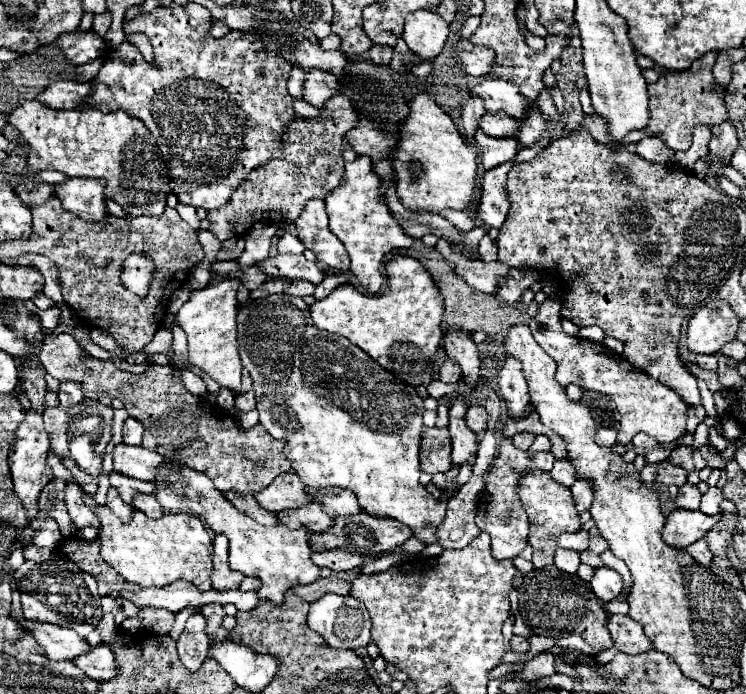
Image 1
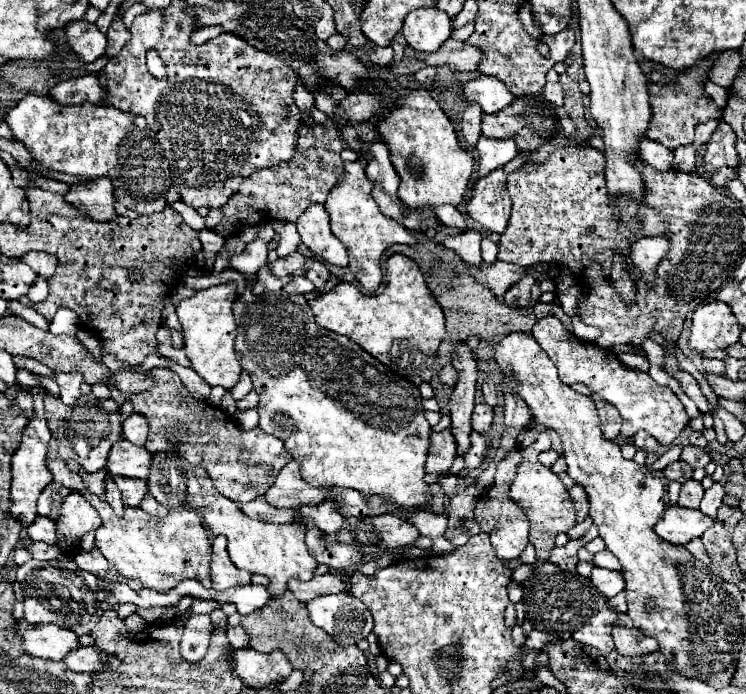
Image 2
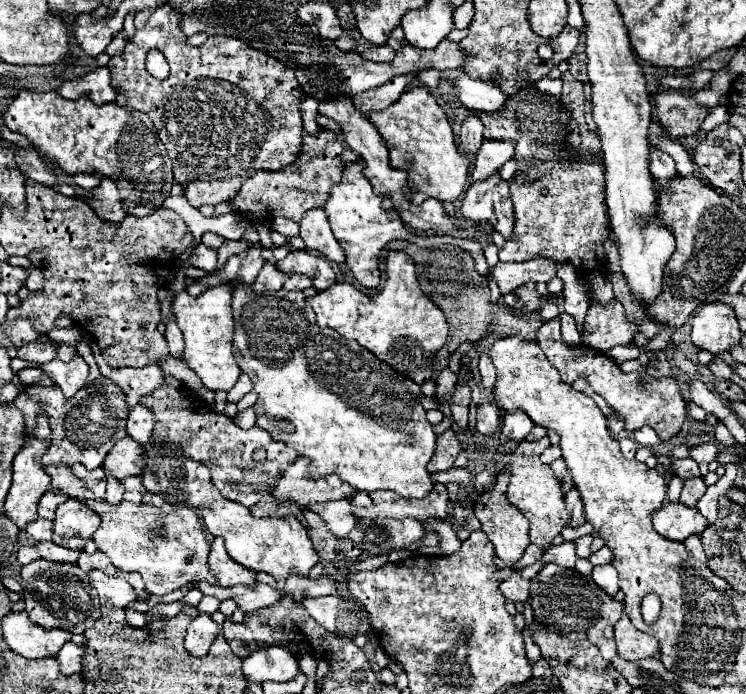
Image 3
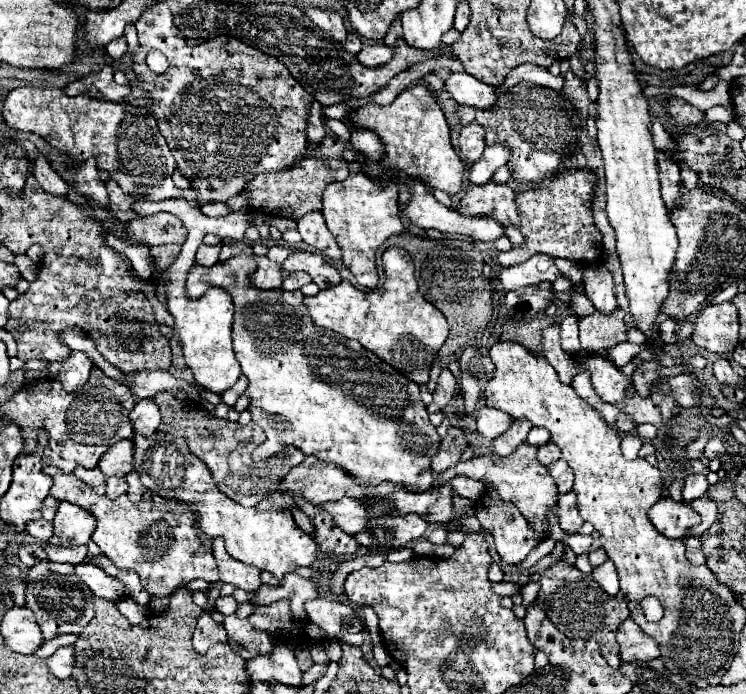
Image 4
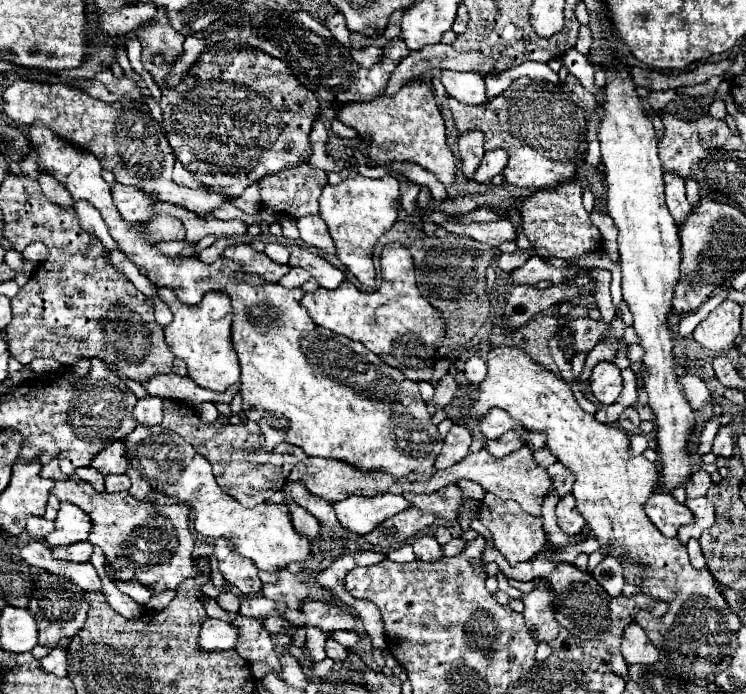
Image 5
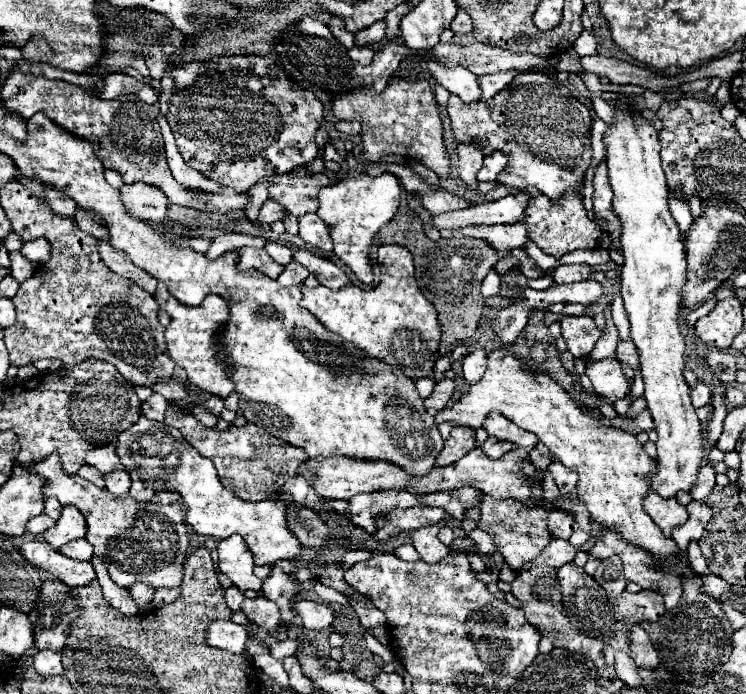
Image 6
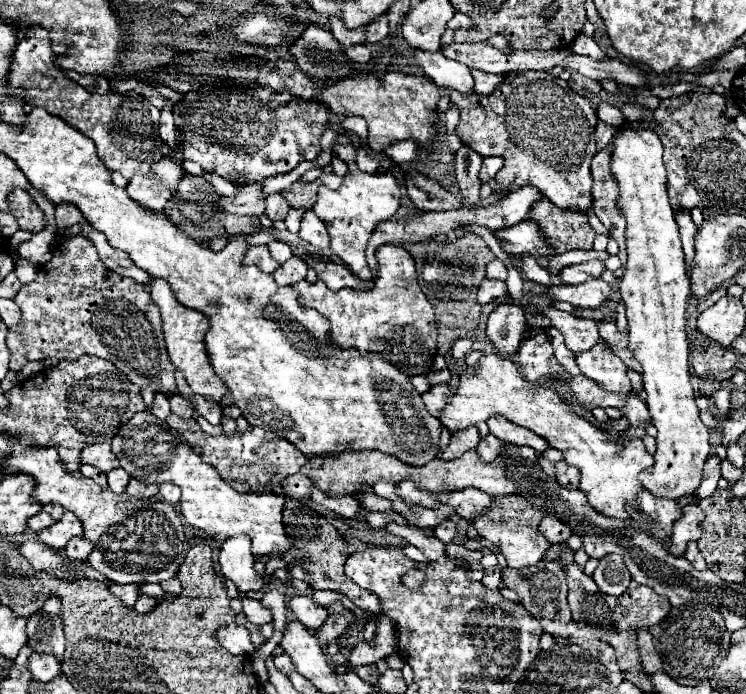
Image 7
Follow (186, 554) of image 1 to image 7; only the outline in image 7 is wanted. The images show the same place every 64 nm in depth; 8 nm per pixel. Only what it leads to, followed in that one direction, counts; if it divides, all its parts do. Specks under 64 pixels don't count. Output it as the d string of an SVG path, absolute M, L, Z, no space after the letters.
M12 436L12 442L14 452L4 462L6 474L24 472L34 476L34 498L40 504L58 502L64 510L72 510L82 520L84 538L94 546L88 562L102 576L116 584L160 584L176 578L180 560L184 560L186 554L186 524L176 506L102 490L80 472L68 472L56 448L24 448L16 436Z

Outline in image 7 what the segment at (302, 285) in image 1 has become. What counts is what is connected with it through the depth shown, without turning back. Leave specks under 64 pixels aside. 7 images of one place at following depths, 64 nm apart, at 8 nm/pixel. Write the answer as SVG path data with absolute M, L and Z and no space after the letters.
M292 256L272 276L274 276L276 284L280 284L280 286L294 286L296 282L300 282L300 280L306 278L306 272L308 272L308 266L300 258Z

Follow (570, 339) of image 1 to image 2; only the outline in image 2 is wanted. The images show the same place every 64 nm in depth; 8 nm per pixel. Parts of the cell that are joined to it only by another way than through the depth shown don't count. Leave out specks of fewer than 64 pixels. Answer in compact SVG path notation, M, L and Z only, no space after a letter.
M546 316L542 320L538 320L534 326L532 326L532 336L536 338L536 342L540 344L540 348L552 358L552 362L556 364L558 368L558 378L564 382L564 384L574 384L574 382L582 382L586 384L592 392L598 392L602 394L610 404L614 404L622 416L622 430L620 430L620 436L622 438L632 438L638 430L646 430L650 436L654 436L660 444L672 444L680 432L686 428L686 410L684 410L684 404L678 400L678 396L670 390L670 388L664 388L660 384L656 384L654 380L649 376L648 372L640 372L640 370L628 370L622 366L622 362L618 360L618 356L608 350L604 352L604 348L596 348L592 342L582 342L578 340L574 334L566 332L566 328L562 326L562 322L556 318L556 316Z

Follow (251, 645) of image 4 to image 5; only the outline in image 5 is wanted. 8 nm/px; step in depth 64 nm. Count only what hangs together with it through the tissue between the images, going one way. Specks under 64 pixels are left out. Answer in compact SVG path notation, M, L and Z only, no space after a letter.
M246 616L234 618L232 624L236 624L240 632L240 644L236 646L236 652L250 664L266 660L270 668L278 670L280 662L274 652L274 644L270 640L268 630L260 622L256 622L256 618L246 618Z

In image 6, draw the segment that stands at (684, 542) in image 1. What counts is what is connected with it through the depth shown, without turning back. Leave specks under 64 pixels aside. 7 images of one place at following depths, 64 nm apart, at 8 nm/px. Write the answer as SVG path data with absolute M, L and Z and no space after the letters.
M650 492L644 498L644 510L646 514L660 526L666 538L672 536L672 530L688 520L688 512L682 504L678 504L676 498L668 500L662 496L656 496L656 492Z

